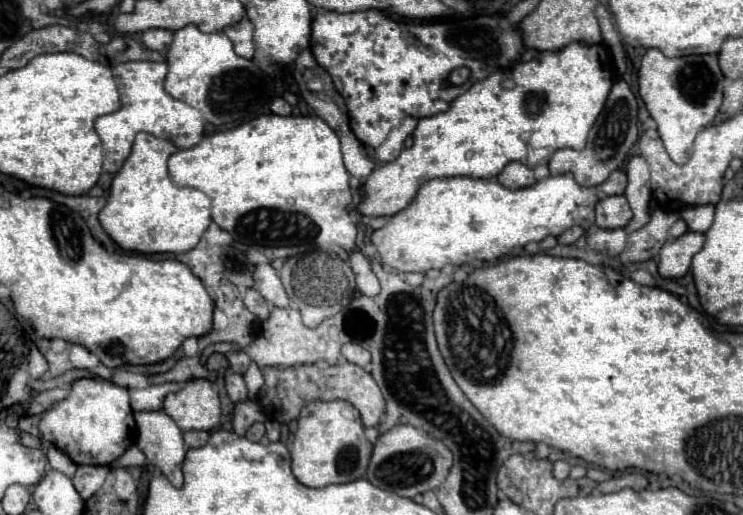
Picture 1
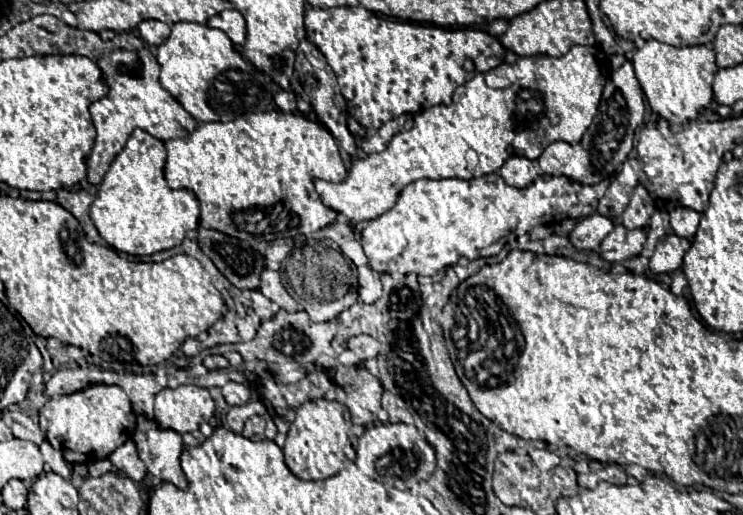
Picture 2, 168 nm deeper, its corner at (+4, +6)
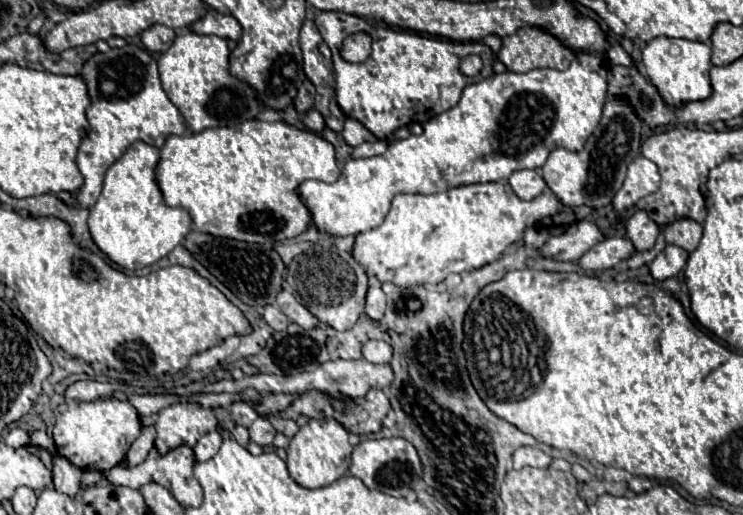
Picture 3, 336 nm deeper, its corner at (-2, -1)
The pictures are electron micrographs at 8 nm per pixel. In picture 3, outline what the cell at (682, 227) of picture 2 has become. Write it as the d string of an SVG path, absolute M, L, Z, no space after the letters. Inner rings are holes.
M680 219L680 221L666 225L664 235L666 235L668 243L674 243L674 245L686 249L688 253L692 253L692 249L696 249L696 245L700 243L702 225L696 223L694 219Z

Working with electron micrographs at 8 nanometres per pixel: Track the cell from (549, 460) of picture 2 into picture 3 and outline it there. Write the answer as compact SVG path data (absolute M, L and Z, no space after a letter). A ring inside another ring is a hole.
M520 447L516 453L514 453L514 469L522 469L526 465L530 467L538 467L538 469L546 469L550 467L550 457L540 451L538 447Z

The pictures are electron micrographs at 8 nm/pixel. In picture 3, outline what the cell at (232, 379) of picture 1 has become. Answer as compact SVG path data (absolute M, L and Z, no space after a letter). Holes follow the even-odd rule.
M234 401L230 405L230 413L232 413L232 419L238 425L244 425L244 427L250 427L254 423L254 419L258 417L256 409L250 403L246 403L246 401Z

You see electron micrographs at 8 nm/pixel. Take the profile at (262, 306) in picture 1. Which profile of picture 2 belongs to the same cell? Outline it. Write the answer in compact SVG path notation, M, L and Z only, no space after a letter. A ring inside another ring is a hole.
M258 290L250 292L250 298L252 298L252 308L254 308L254 312L256 312L262 320L270 320L272 316L276 316L278 306L276 306L274 302L270 302L268 298L264 298Z

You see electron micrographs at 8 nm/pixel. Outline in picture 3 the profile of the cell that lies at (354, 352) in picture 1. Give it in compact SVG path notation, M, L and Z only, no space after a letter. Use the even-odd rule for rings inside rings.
M368 341L362 347L362 355L370 363L390 363L392 347L388 343L384 343L384 341Z

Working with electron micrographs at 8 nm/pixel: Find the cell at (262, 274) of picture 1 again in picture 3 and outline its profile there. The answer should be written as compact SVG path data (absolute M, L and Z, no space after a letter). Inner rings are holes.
M284 289L276 295L276 305L280 307L280 311L282 311L290 321L298 323L298 325L304 327L304 329L312 329L312 327L318 325L318 319L312 317L310 311L308 311L304 305L300 305L300 303L294 299L294 295L290 295L290 293L284 291Z

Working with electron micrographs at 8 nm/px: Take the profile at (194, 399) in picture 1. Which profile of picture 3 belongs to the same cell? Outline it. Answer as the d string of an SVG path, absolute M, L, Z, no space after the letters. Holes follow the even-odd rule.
M196 401L174 403L158 413L156 421L156 449L166 453L180 445L194 445L204 433L216 431L218 421L212 409Z

